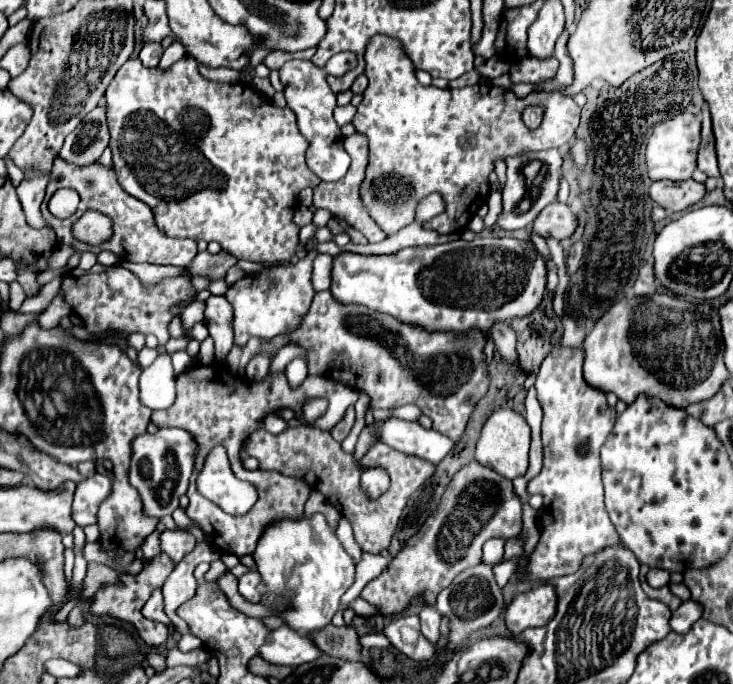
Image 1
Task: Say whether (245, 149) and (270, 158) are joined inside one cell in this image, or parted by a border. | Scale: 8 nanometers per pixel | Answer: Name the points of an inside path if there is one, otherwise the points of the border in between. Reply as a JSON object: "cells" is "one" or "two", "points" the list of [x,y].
{"cells":"one","points":[[261,150]]}

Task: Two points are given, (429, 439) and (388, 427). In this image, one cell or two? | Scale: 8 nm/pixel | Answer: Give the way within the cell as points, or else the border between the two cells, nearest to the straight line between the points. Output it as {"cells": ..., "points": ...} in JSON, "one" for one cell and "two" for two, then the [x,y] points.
{"cells":"one","points":[[408,435]]}

